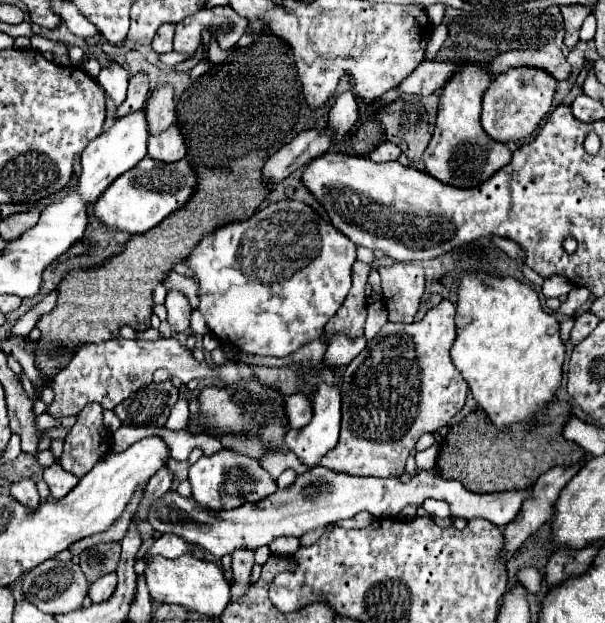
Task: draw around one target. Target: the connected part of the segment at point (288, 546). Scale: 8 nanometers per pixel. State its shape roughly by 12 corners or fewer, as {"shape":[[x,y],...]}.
{"shape":[[278,537],[270,543],[272,555],[296,553],[296,537]]}

